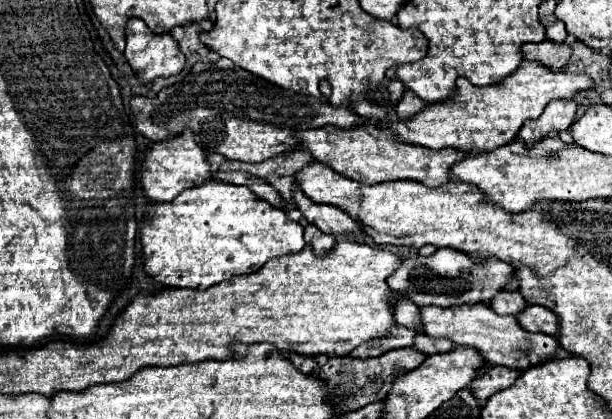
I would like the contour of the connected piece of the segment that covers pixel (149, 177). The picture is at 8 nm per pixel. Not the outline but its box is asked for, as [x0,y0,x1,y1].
[141,130,211,202]

